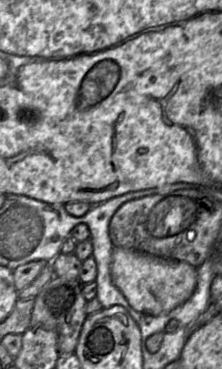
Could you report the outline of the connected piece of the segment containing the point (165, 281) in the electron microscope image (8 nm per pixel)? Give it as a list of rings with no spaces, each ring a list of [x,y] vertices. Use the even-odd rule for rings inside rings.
[[[114,247],[111,278],[113,284],[136,311],[159,316],[175,309],[193,295],[197,286],[197,268],[186,262]]]

